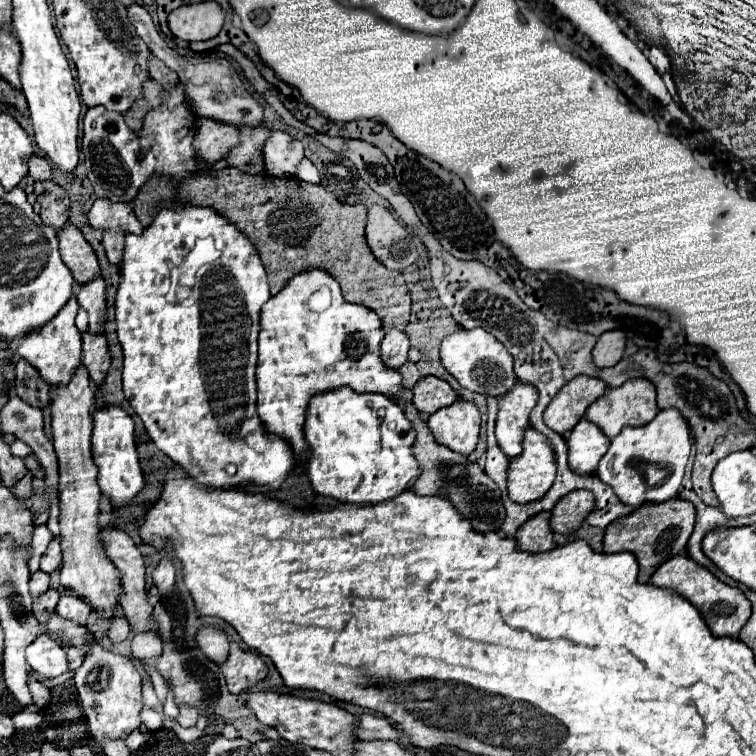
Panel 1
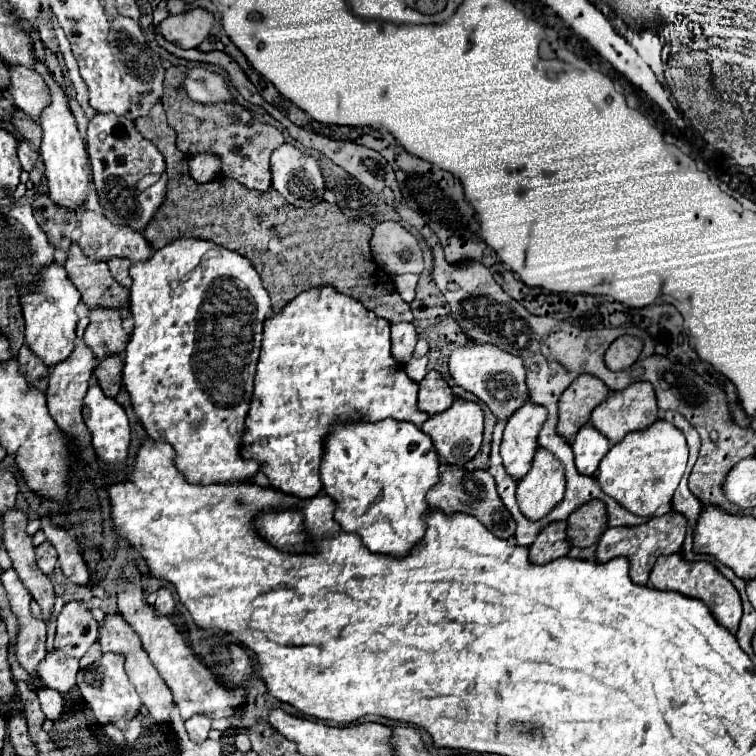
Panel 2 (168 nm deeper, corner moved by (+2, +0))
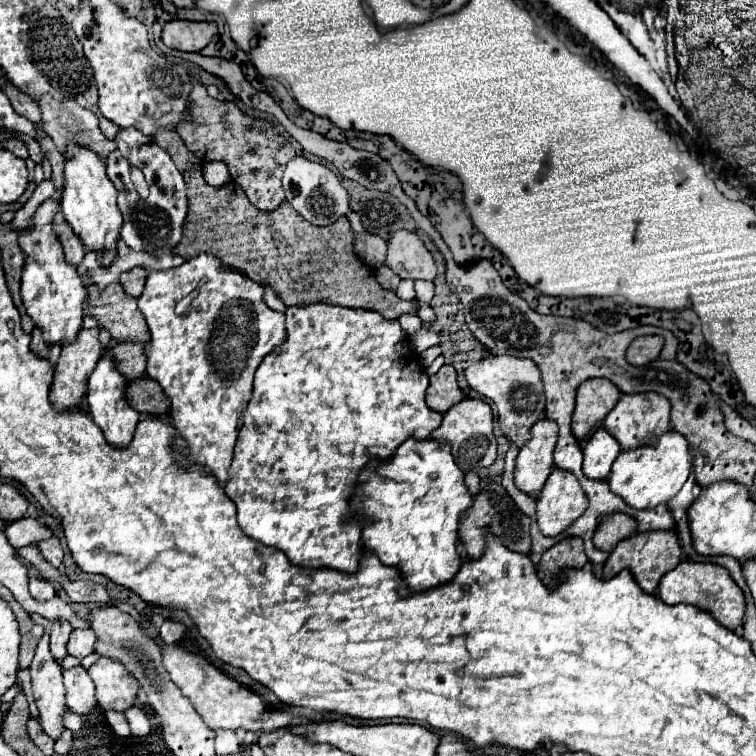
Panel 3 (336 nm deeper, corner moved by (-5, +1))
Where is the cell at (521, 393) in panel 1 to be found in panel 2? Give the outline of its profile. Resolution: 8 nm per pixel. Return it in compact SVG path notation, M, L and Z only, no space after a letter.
M526 402L508 420L504 430L504 440L500 446L500 456L506 472L520 480L532 468L532 458L538 448L538 432L546 422L546 408Z

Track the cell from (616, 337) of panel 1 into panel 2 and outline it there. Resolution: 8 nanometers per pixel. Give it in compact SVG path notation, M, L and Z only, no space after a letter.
M620 336L606 352L606 366L610 370L624 370L628 366L632 366L640 352L644 348L644 342L640 338L634 338L634 336Z

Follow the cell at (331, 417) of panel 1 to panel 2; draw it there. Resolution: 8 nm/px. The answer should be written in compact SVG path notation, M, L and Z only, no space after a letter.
M382 420L376 424L354 422L336 424L326 440L326 452L320 466L324 492L336 502L336 522L352 534L358 534L364 546L374 554L406 556L424 538L426 514L430 510L426 492L440 482L440 460L436 448L420 428L398 420Z

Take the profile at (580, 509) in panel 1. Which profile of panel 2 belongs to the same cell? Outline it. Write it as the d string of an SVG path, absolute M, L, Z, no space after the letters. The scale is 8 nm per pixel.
M590 500L590 504L578 508L578 512L574 512L568 520L570 544L580 548L598 544L606 528L608 528L608 512L604 502Z

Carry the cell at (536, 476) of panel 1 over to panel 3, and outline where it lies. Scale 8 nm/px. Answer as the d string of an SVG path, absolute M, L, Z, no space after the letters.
M551 471L547 483L537 495L537 523L543 535L559 535L587 509L587 497L569 471Z

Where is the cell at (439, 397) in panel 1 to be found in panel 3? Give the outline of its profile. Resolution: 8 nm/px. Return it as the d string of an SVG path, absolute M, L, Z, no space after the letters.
M443 365L435 375L431 375L431 385L427 389L427 405L437 413L445 413L461 399L463 393L457 385L453 365Z

